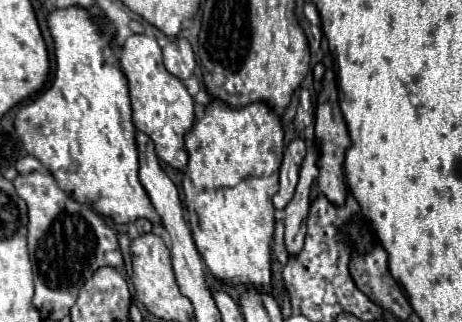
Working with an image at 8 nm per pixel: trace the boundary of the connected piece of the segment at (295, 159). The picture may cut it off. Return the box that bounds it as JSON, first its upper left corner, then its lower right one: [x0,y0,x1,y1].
[274,138,306,210]

